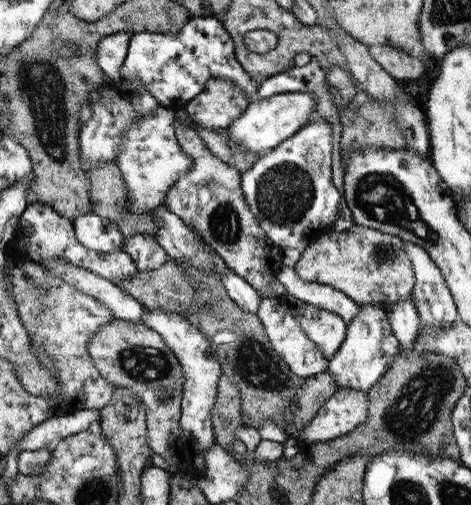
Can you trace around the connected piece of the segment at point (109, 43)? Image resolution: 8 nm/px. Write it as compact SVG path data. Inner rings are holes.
M117 32L102 38L98 43L97 56L100 69L113 81L121 80L121 65L125 60L129 39L135 32Z

